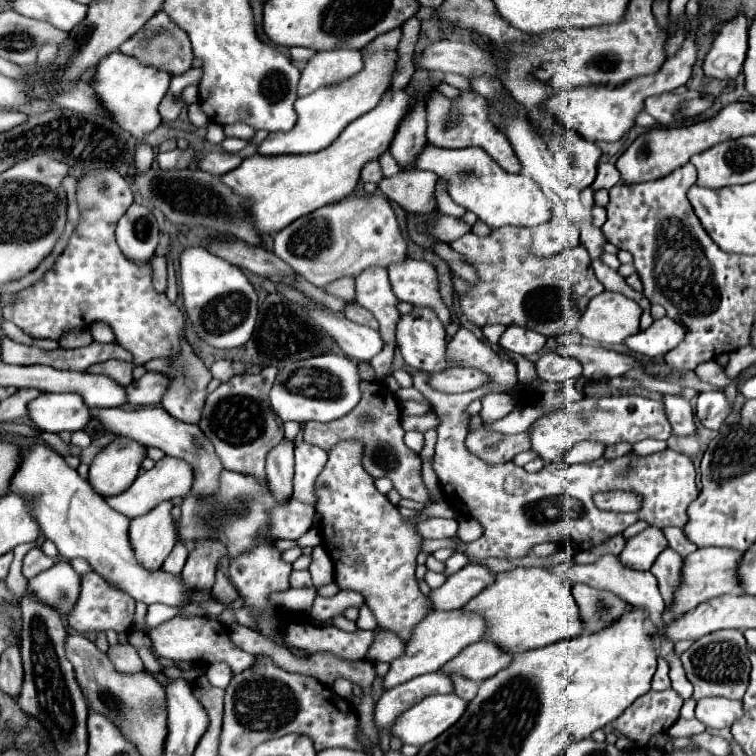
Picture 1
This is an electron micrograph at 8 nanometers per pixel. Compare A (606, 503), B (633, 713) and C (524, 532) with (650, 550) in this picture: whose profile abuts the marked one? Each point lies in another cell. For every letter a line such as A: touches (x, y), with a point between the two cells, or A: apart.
A: apart
B: apart
C: touches (656, 526)

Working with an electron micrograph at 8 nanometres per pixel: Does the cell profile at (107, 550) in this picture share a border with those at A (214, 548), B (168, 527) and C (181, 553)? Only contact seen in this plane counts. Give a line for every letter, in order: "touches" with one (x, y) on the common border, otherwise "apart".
A: touches (191, 586)
B: touches (134, 552)
C: touches (170, 572)

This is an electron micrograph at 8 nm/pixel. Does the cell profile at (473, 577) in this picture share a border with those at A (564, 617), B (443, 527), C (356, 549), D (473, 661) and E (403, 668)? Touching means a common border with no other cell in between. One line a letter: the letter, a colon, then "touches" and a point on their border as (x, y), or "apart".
A: touches (482, 590)
B: apart
C: touches (431, 603)
D: apart
E: touches (447, 609)

